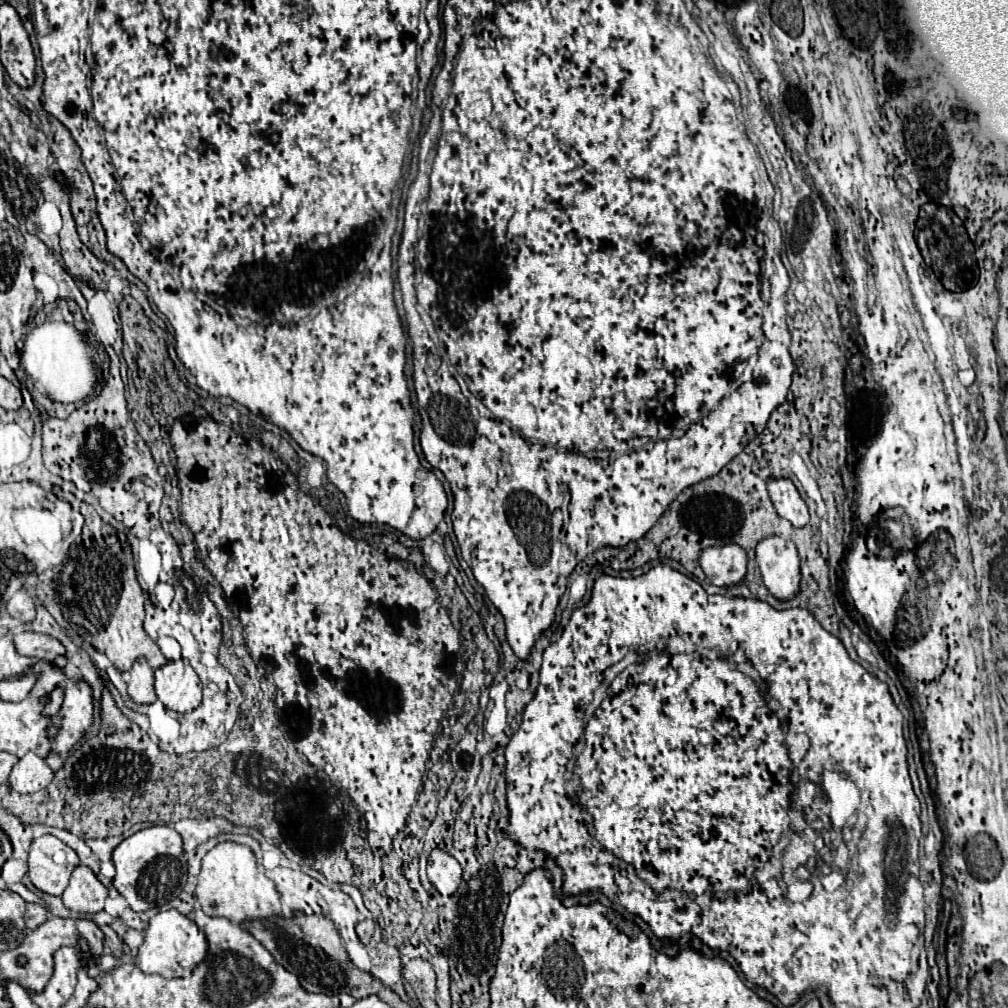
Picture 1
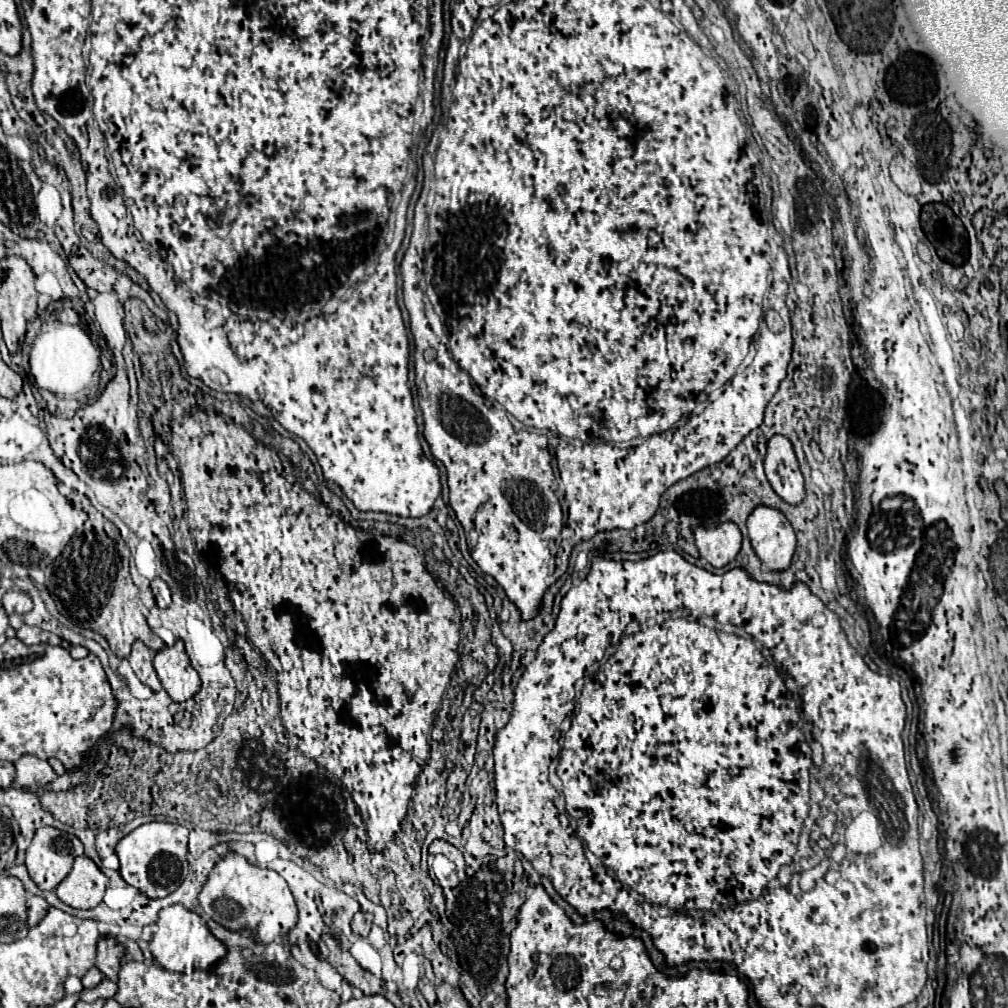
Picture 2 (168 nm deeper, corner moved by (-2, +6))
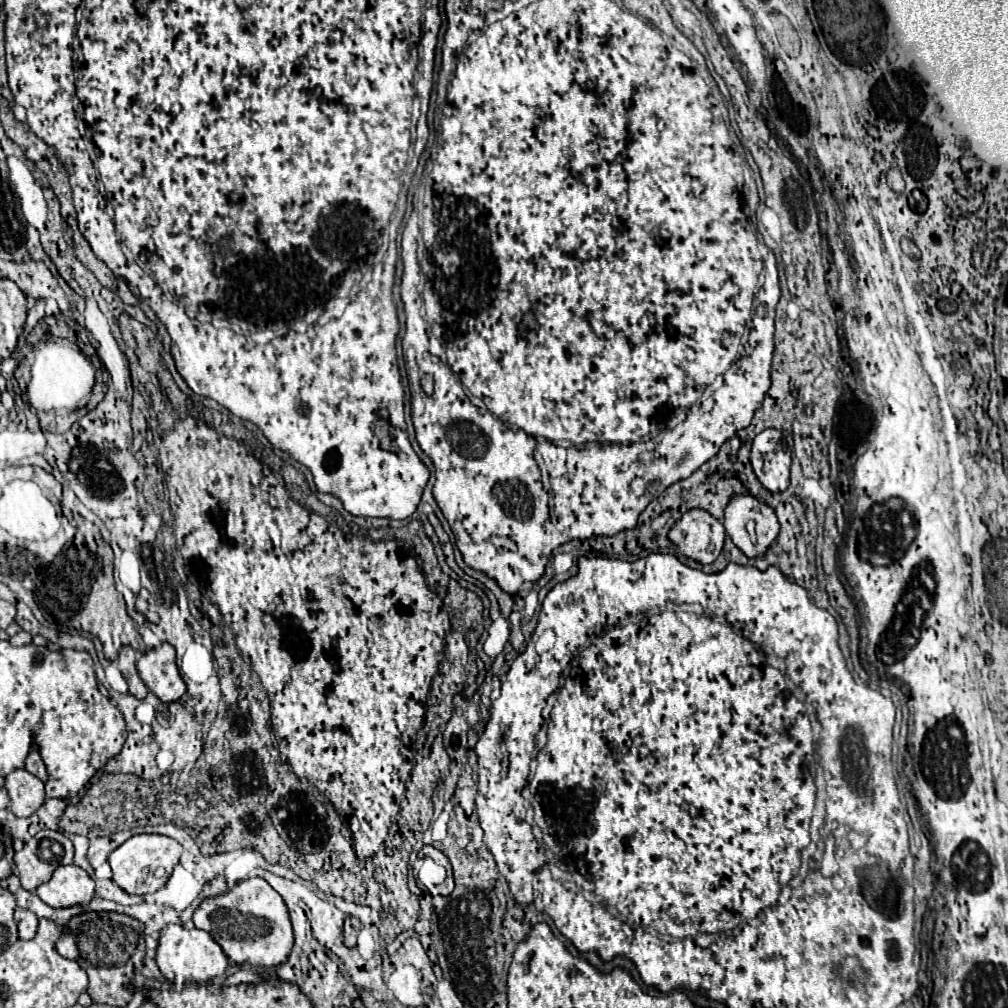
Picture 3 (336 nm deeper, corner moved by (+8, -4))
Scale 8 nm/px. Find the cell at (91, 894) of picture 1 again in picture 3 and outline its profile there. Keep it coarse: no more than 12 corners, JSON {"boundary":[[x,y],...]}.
{"boundary":[[76,864],[58,866],[36,894],[52,908],[88,906],[94,880]]}

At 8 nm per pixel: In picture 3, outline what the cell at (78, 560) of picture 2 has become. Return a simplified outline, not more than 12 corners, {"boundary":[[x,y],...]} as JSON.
{"boundary":[[78,532],[34,588],[58,630],[146,652],[112,554]]}

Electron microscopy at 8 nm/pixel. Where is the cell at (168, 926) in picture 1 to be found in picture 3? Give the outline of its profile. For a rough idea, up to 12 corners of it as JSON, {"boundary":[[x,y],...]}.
{"boundary":[[168,924],[156,964],[176,986],[222,976],[228,958],[208,932]]}

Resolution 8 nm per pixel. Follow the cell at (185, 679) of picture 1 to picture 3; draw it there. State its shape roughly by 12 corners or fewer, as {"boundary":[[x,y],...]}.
{"boundary":[[170,644],[144,652],[136,668],[162,702],[186,694]]}

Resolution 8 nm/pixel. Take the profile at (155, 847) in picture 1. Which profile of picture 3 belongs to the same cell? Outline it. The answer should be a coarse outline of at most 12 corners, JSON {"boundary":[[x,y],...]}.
{"boundary":[[162,834],[132,836],[108,856],[128,894],[168,882],[182,844]]}

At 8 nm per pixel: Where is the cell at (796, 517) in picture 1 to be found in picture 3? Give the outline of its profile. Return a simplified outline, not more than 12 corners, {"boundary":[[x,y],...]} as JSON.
{"boundary":[[780,430],[754,438],[750,462],[772,494],[790,484],[790,450]]}

